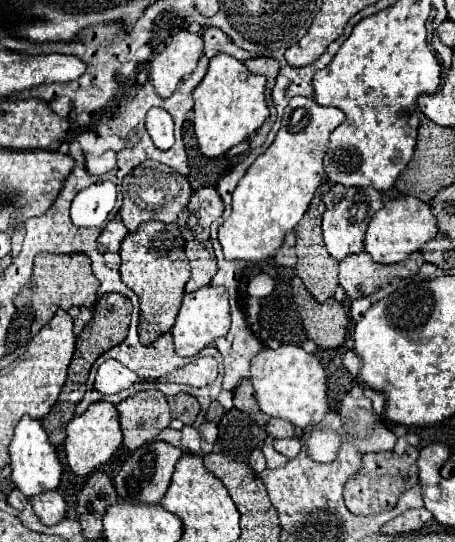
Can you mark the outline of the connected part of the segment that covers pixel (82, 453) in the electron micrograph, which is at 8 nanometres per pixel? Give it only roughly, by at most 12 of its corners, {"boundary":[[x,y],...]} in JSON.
{"boundary":[[92,403],[66,427],[66,459],[92,473],[120,445],[118,411]]}

